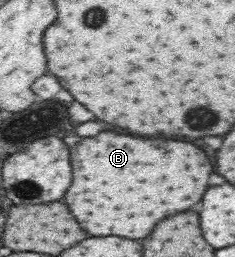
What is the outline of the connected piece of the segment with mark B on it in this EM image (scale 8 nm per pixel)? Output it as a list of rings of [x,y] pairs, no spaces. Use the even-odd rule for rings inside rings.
[[[109,131],[99,133],[99,137],[83,139],[75,149],[71,149],[71,165],[73,185],[65,193],[65,203],[79,221],[81,229],[95,237],[117,235],[145,239],[161,219],[187,211],[191,205],[197,205],[203,193],[207,191],[211,175],[209,157],[191,143],[167,139],[141,139]]]

